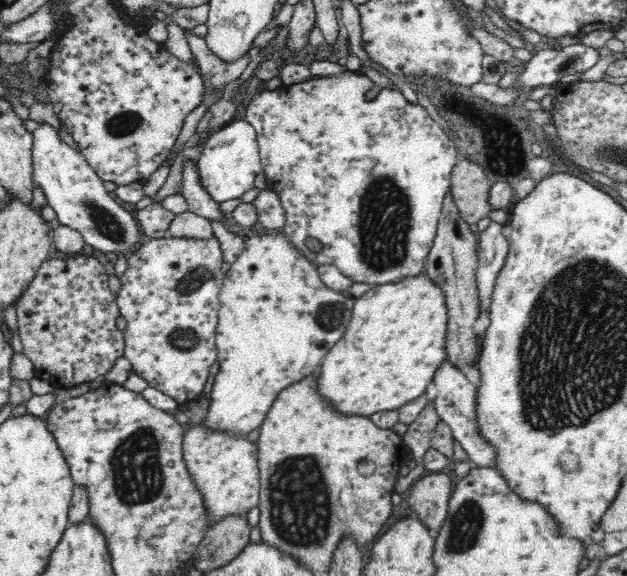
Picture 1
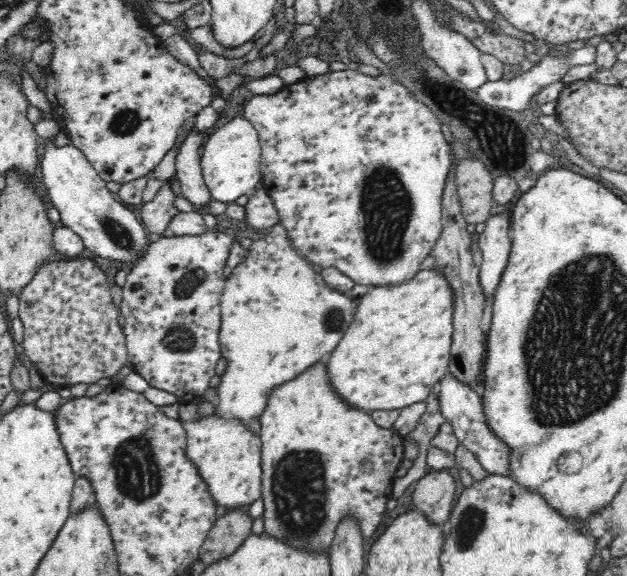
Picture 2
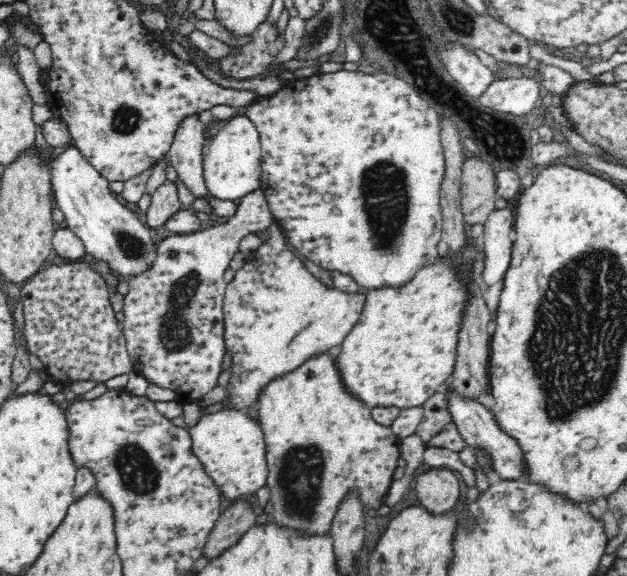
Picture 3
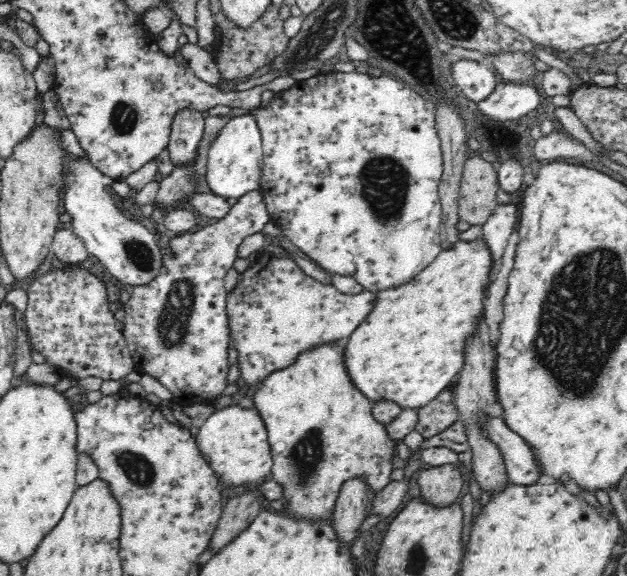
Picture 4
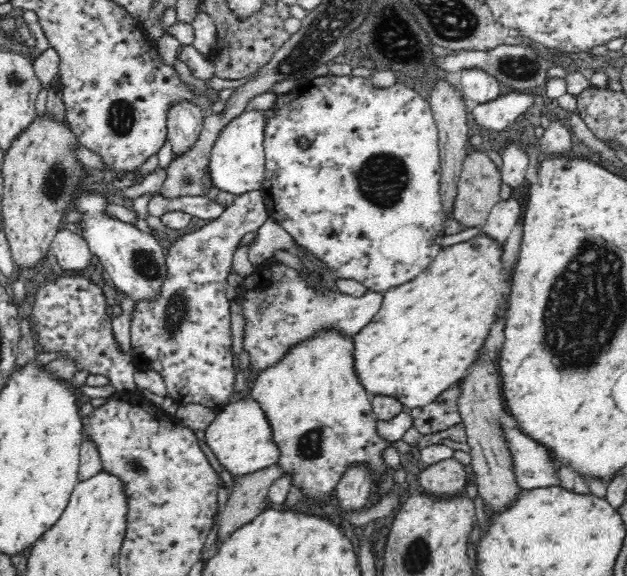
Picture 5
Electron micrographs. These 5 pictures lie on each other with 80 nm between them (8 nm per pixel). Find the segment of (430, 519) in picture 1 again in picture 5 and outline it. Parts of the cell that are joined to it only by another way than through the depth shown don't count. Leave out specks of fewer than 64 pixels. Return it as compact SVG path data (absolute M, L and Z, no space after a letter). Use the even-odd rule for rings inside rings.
M453 456L427 465L419 474L419 484L423 492L451 497L458 493L468 480L466 465Z

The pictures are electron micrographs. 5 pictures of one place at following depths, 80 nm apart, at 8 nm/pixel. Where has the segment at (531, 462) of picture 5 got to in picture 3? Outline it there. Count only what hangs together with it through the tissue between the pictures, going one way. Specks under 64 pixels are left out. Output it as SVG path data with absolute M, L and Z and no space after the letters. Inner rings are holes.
M452 387L447 392L448 406L451 408L453 423L458 426L460 435L466 439L466 444L476 448L484 447L492 454L492 465L497 479L503 480L528 480L528 465L526 465L526 457L522 453L522 446L518 445L518 439L508 435L504 429L500 427L496 415L490 412L479 402L473 400L465 400L454 394Z

